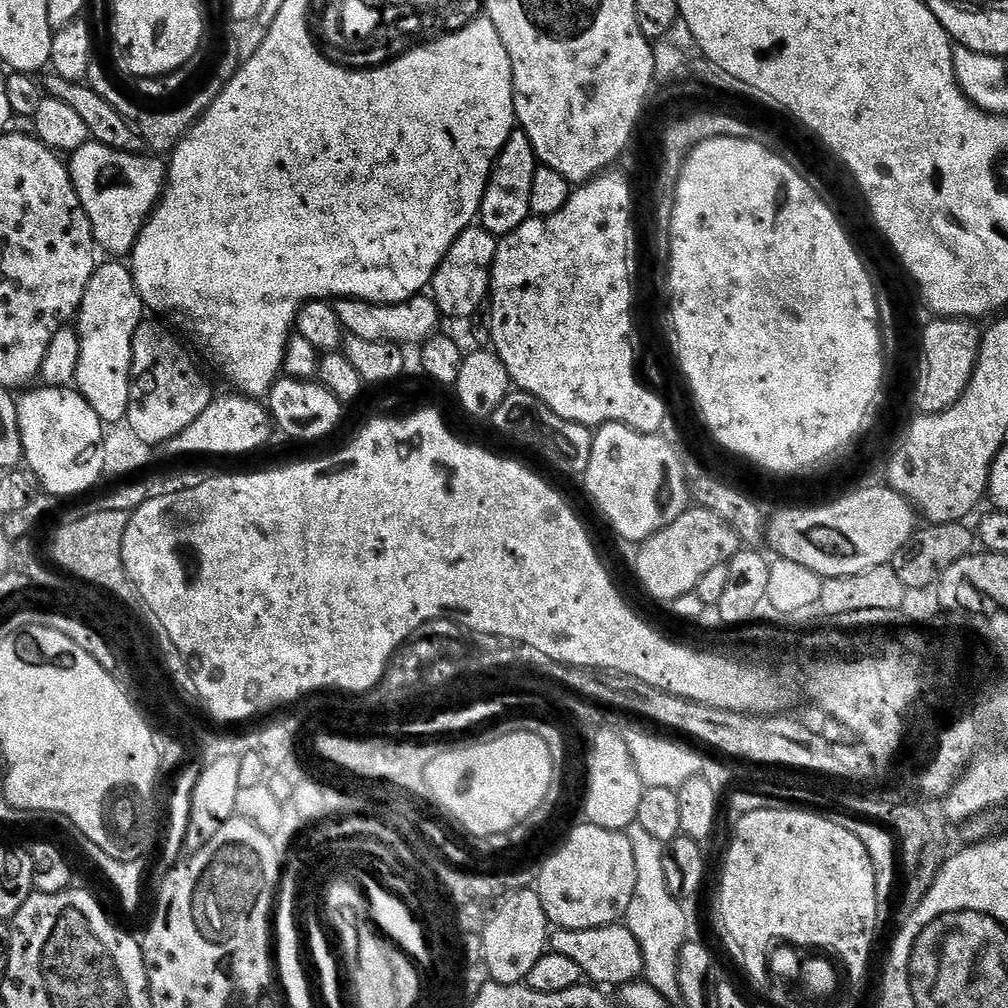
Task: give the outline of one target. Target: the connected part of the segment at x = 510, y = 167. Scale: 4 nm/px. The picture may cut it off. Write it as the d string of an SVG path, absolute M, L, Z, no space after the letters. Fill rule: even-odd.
M519 130L512 132L510 138L506 138L506 146L502 146L502 150L497 154L496 163L492 165L492 172L488 176L488 185L480 203L479 227L499 238L518 230L518 226L530 219L530 189L537 167L538 161L534 146L530 146L530 138L526 138L526 134Z

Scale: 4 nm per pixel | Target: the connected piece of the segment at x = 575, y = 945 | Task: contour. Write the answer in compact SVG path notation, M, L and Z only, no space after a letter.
M620 922L608 924L604 928L583 928L577 932L573 928L553 931L550 936L550 948L551 951L562 954L562 958L570 958L579 966L581 973L596 986L623 986L639 981L644 974L638 938L634 938L628 927Z

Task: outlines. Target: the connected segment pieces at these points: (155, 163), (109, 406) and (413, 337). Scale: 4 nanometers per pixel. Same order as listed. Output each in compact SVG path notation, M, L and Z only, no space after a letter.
M89 142L83 144L77 152L71 153L67 165L70 178L74 182L74 190L82 202L82 210L86 210L86 218L90 218L90 226L97 245L103 251L105 248L106 251L113 252L116 255L113 257L127 257L144 229L144 221L152 215L152 211L160 203L160 197L164 195L165 161L152 154L119 152L110 146Z
M112 262L116 264L104 264L101 263L97 267L96 273L90 278L90 282L86 286L86 294L82 298L80 303L80 310L78 313L78 331L80 333L80 357L78 358L78 370L76 371L76 378L74 381L74 388L84 396L86 402L94 408L98 418L103 420L105 425L111 426L111 424L123 425L128 419L128 403L130 402L130 370L132 369L132 343L134 342L134 330L138 330L138 326L145 319L146 309L144 303L140 300L140 295L136 289L136 283L132 277L131 267L124 262Z
M428 294L411 296L401 304L372 304L369 300L355 300L352 296L345 296L335 301L334 307L345 333L354 338L366 338L369 342L423 345L424 341L437 335L439 328L436 327L442 323L436 301Z

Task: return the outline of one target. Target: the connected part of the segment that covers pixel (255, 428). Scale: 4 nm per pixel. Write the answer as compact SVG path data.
M243 394L231 395L213 398L201 416L167 444L167 451L193 452L196 456L203 452L208 456L244 456L247 452L258 451L274 433L272 417L259 399Z

